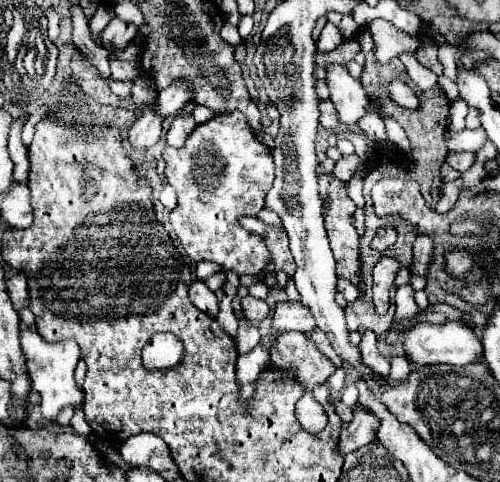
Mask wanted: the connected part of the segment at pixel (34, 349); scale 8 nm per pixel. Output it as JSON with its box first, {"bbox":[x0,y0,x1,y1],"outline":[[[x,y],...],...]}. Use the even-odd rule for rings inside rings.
{"bbox":[20,329,84,419],"outline":[[[22,329],[20,343],[22,343],[22,351],[26,355],[32,387],[42,397],[42,401],[40,401],[42,415],[46,419],[54,419],[60,413],[60,409],[64,409],[66,405],[80,407],[84,401],[84,393],[74,383],[74,369],[76,369],[76,363],[80,361],[82,353],[80,353],[80,347],[76,345],[76,341],[66,339],[66,341],[58,341],[58,343],[48,343],[36,333],[36,329]]]}

